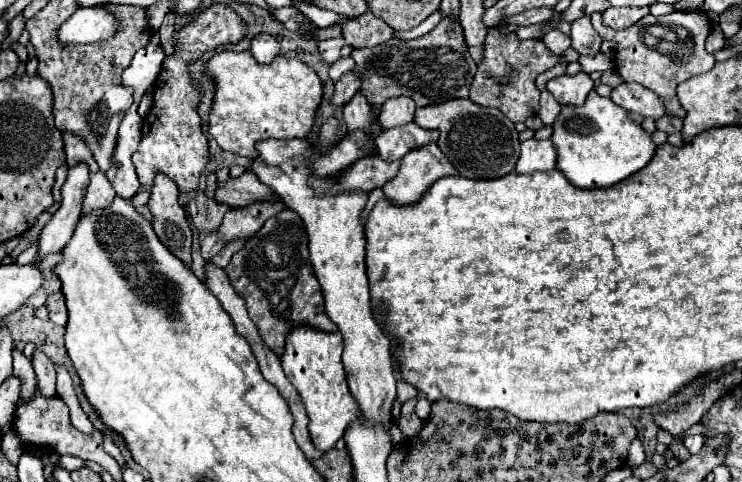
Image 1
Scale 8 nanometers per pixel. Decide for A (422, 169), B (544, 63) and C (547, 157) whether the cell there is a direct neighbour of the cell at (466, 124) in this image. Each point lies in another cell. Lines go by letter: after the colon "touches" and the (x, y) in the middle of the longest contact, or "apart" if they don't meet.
A: touches (447, 158)
B: touches (492, 107)
C: touches (518, 157)

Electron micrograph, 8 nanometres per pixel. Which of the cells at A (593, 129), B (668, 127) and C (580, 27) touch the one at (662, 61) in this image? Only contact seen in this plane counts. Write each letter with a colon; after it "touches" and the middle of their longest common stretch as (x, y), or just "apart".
A: apart
B: touches (674, 115)
C: touches (595, 28)

